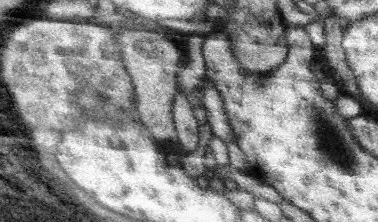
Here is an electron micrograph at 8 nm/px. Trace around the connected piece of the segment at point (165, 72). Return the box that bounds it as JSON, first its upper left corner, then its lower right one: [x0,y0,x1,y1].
[110,25,185,142]

